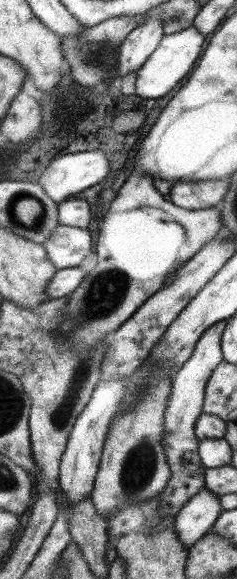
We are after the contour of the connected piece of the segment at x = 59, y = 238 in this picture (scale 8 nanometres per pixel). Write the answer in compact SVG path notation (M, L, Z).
M58 224L43 243L54 269L74 268L90 253L92 239L86 228Z

